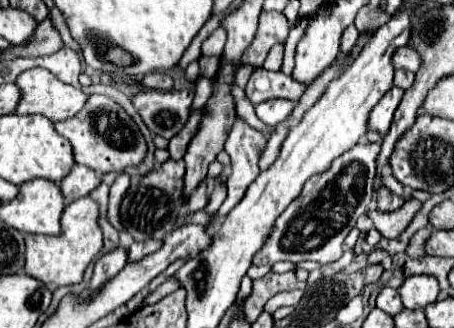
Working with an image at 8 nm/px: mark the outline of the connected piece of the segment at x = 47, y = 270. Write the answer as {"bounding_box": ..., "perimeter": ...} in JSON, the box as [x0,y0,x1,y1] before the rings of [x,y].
{"bounding_box":[24,197,102,289],"perimeter":[[[80,197],[80,201],[72,201],[70,205],[66,205],[64,213],[62,213],[62,219],[60,219],[60,225],[62,225],[62,233],[56,235],[56,237],[52,237],[52,235],[26,235],[26,239],[24,239],[26,241],[24,273],[42,281],[50,289],[80,283],[82,275],[84,275],[84,269],[102,249],[102,233],[100,233],[100,227],[98,227],[98,205],[90,197]]]}

